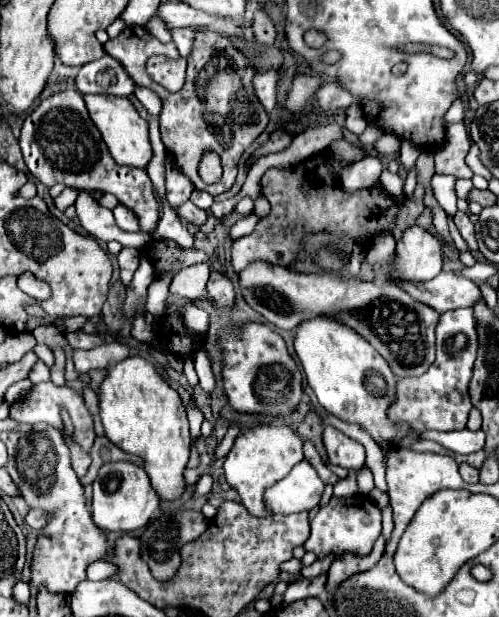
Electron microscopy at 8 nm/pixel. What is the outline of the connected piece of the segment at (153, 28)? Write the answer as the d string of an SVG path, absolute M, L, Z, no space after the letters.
M149 20L149 24L147 24L147 30L157 38L157 40L171 40L171 34L167 32L167 28L163 28L163 24L159 24L157 20Z

